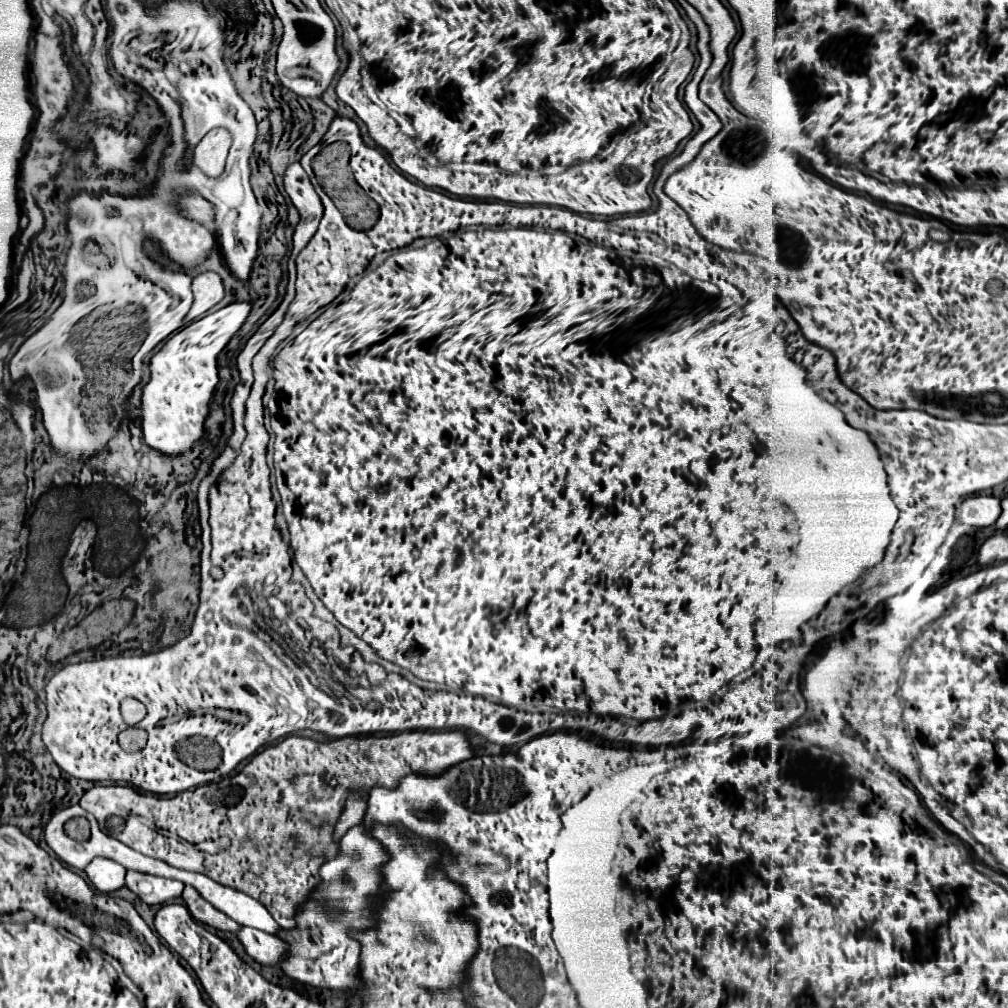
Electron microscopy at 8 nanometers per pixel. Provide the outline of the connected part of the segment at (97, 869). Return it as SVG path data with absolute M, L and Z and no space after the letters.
M95 858L85 868L85 874L101 894L111 894L125 886L125 868L109 858Z

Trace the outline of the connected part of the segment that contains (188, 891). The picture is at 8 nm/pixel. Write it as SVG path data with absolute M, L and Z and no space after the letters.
M185 886L181 896L185 900L185 906L191 910L191 916L197 922L203 922L203 924L207 924L207 926L211 926L215 930L233 932L233 934L241 928L233 918L227 918L227 914L215 910L207 900L203 900L201 894L193 886Z

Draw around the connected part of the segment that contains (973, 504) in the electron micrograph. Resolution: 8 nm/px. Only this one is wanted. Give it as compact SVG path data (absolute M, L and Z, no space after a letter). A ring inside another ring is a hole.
M969 496L959 506L959 522L985 528L997 522L1001 514L1001 500L995 496Z

